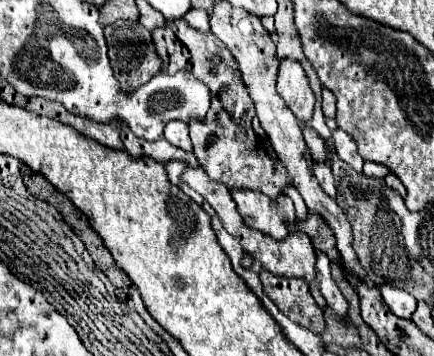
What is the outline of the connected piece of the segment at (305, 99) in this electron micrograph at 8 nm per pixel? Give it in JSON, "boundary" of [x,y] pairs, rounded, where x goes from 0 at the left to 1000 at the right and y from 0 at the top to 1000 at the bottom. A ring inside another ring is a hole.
{"boundary":[[[650,163],[645,169],[645,202],[636,225],[636,253],[654,275],[659,298],[677,309],[677,326],[687,337],[719,331],[724,303],[724,258],[710,236],[710,213],[687,169],[677,163]]]}

